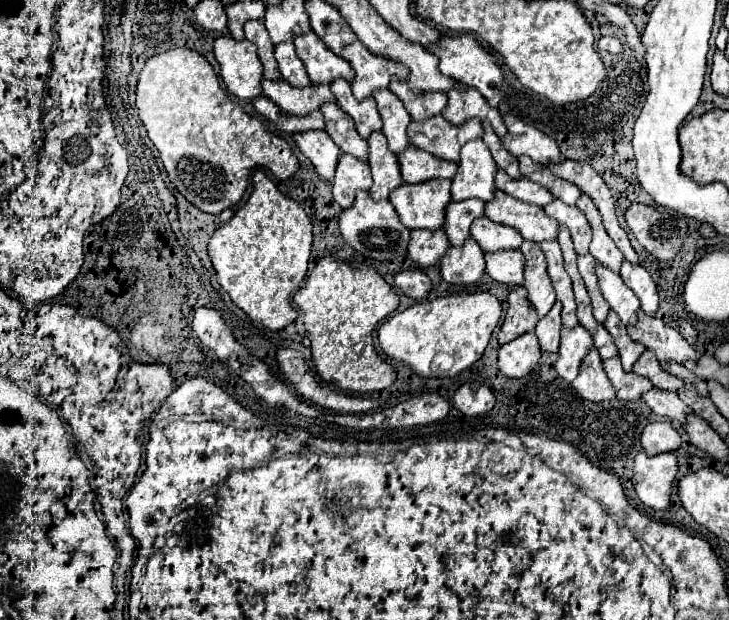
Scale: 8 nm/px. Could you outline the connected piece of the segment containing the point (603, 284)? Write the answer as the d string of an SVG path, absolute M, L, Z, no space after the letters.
M595 263L595 275L599 279L599 289L609 303L609 307L619 315L619 319L625 325L637 323L637 311L639 311L639 301L635 293L621 281L617 273L611 269L605 269L605 265Z

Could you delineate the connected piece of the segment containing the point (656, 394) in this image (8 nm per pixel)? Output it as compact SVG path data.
M653 387L651 391L643 393L643 401L645 405L661 415L661 417L667 417L667 419L673 419L673 421L679 421L679 423L685 423L687 415L691 415L693 411L679 399L677 393L673 391L659 391L657 387Z

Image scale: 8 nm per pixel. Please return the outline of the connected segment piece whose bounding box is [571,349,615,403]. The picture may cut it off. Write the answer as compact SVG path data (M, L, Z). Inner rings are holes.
M589 349L589 353L585 355L585 361L581 363L579 375L573 379L571 385L577 389L581 397L595 403L615 399L615 389L603 371L597 349Z

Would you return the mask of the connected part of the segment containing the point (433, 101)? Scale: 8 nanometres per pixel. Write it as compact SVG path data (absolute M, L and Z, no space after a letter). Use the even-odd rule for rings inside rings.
M393 77L393 81L389 83L389 89L403 101L405 109L415 121L425 121L433 115L439 115L447 105L445 93L413 93L409 85L397 77Z

